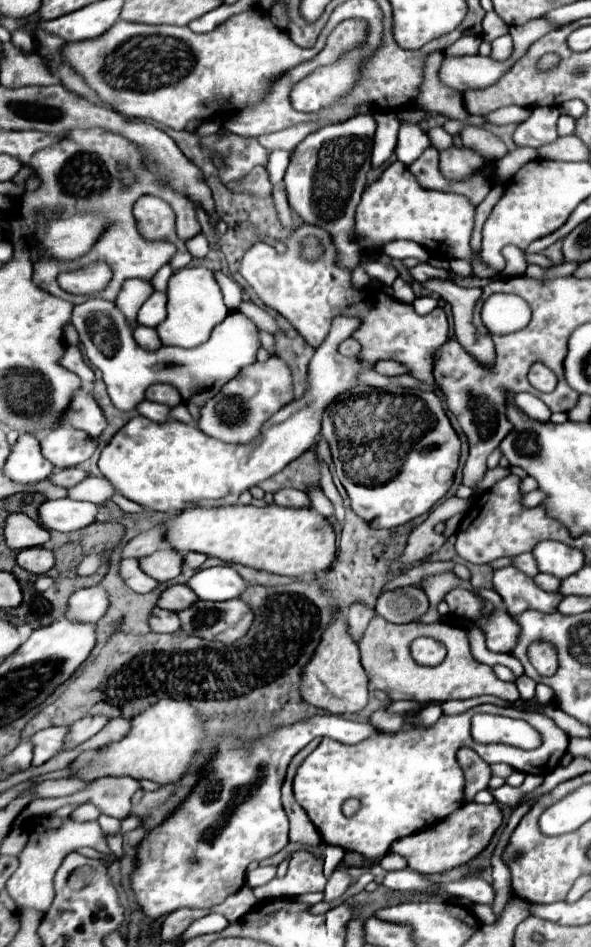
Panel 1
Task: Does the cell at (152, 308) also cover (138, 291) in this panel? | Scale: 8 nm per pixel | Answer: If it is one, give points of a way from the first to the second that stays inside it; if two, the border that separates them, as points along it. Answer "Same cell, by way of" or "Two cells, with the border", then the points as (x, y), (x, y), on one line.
Two cells, with the border (136, 325), (138, 310), (142, 307), (142, 304), (144, 304), (144, 302), (146, 302), (146, 300), (150, 298), (150, 296), (155, 292), (155, 290)

